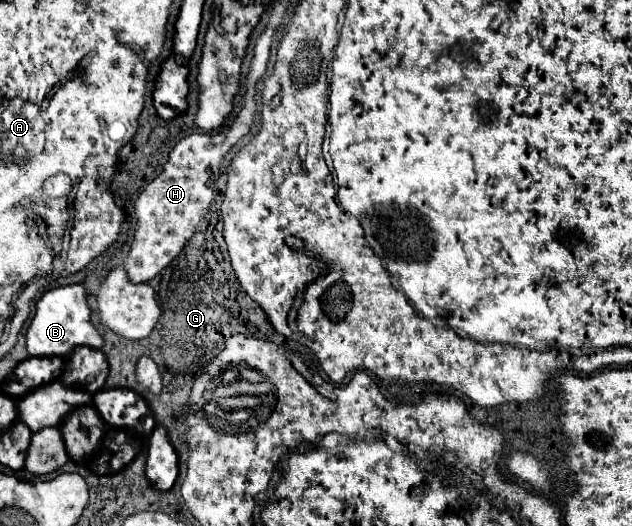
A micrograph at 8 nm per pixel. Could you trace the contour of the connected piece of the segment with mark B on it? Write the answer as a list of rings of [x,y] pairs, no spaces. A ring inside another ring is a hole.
[[[66,285],[46,291],[38,303],[34,319],[26,333],[26,347],[32,357],[66,357],[72,353],[74,347],[88,345],[88,347],[102,347],[102,337],[90,321],[90,309],[86,303],[86,291],[82,285]]]

